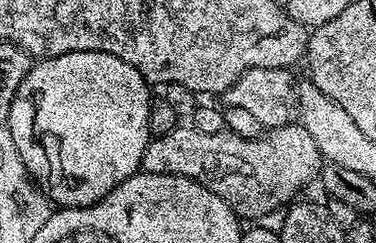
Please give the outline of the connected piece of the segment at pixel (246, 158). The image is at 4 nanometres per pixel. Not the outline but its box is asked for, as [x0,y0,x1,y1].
[142,122,321,221]

